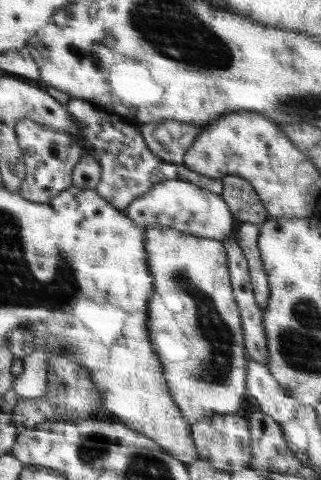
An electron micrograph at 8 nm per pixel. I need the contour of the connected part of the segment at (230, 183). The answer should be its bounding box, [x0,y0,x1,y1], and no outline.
[221,175,269,226]

